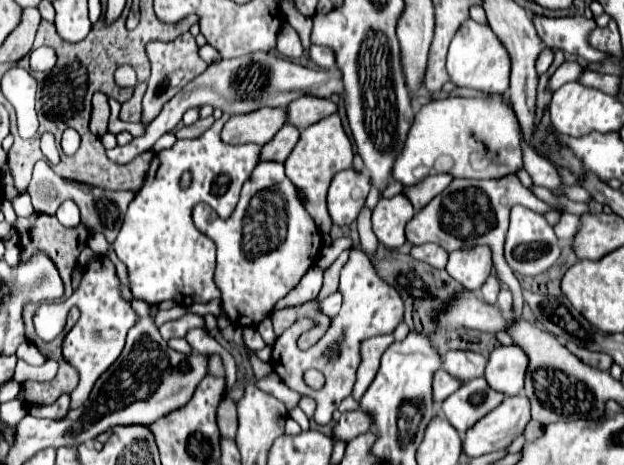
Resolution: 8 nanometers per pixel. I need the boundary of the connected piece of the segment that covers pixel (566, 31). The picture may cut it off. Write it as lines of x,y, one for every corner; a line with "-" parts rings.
534,18
538,36
550,48
560,48
568,54
586,58
588,62
598,62
608,54
598,52
588,46
590,30
596,28
596,22
586,18

